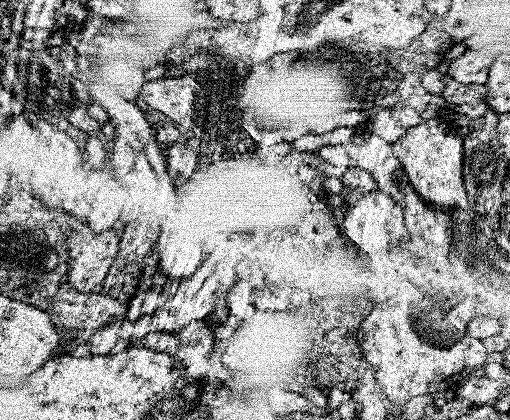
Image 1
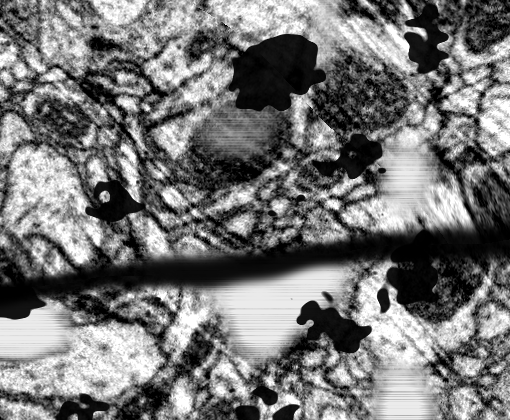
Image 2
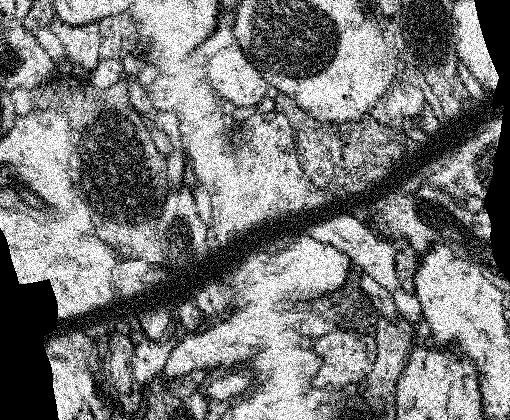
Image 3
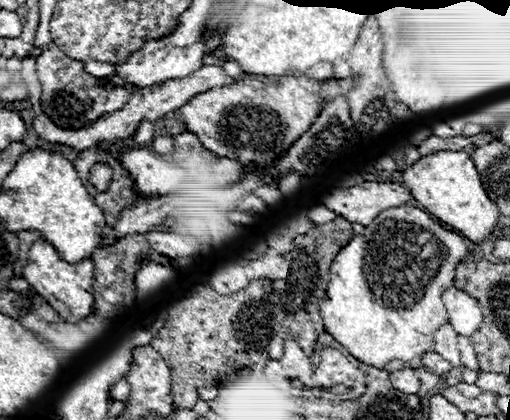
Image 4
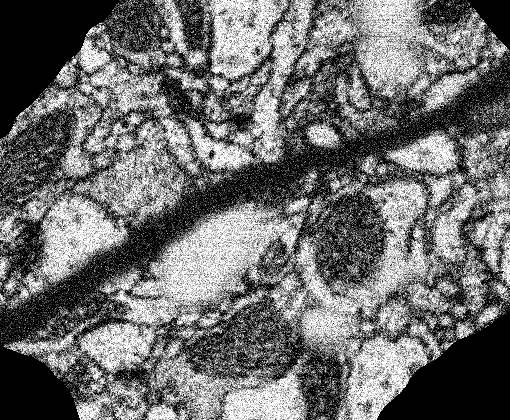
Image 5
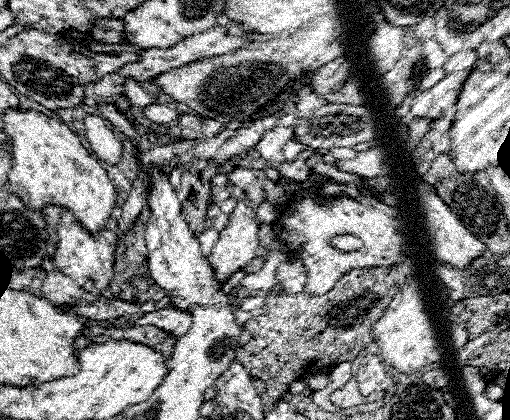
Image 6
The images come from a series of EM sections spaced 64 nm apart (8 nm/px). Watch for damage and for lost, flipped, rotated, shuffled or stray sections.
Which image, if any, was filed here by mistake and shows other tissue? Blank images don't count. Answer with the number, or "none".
none

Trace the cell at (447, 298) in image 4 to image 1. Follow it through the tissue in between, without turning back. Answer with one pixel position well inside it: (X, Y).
(482, 328)

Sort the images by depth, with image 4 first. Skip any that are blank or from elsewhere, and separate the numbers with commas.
4, 6, 2, 3, 1, 5

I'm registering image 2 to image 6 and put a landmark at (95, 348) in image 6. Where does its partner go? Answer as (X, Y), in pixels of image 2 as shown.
(84, 329)

